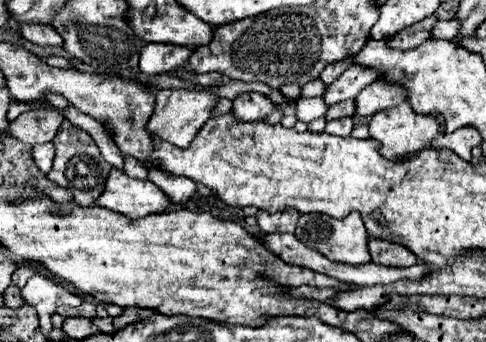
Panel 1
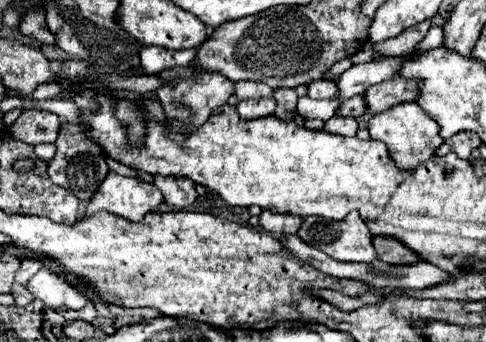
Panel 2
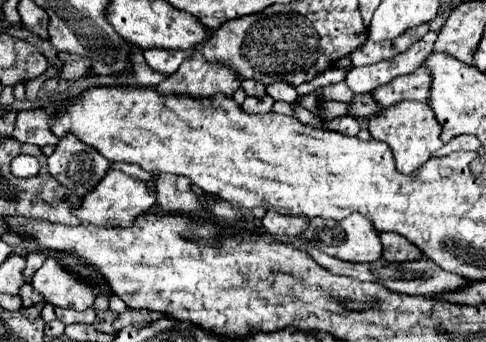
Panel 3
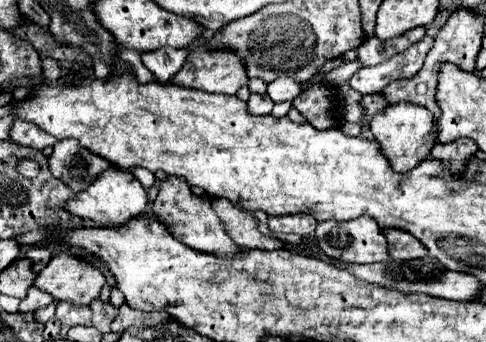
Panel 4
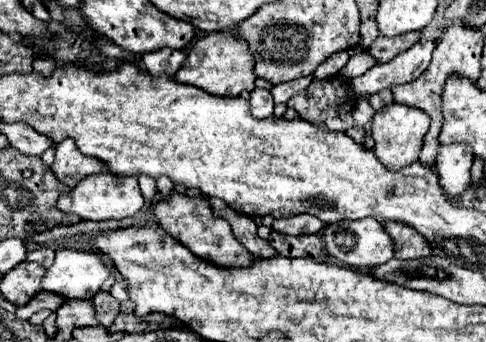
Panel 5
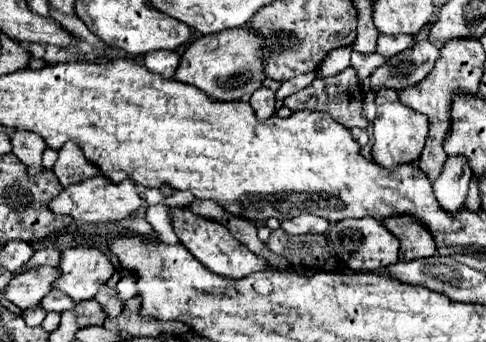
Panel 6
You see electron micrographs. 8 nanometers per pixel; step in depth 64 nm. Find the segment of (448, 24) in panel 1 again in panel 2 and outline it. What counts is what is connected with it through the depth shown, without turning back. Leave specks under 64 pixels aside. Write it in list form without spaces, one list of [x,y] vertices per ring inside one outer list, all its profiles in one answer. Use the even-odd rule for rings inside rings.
[[[432,26],[432,28],[428,30],[428,34],[424,36],[424,40],[416,46],[414,54],[416,54],[416,52],[426,52],[426,50],[430,50],[430,48],[436,48],[436,46],[442,44],[442,40],[444,40],[444,30],[442,30],[442,26]]]

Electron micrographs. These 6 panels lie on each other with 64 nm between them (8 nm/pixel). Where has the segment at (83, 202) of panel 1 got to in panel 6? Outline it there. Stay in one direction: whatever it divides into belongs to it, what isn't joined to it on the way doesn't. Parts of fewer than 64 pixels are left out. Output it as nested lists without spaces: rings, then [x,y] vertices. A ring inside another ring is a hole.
[[[68,142],[58,152],[58,162],[54,166],[54,174],[56,174],[58,182],[62,184],[62,188],[68,188],[86,178],[96,176],[98,172],[96,172],[96,168],[92,168],[92,164],[88,164],[88,160],[80,152],[80,148],[76,144]]]

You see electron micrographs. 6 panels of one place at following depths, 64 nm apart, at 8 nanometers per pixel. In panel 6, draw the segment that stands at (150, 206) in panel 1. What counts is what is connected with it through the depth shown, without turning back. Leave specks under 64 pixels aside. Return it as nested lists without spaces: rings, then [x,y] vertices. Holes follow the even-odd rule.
[[[94,176],[92,180],[84,180],[80,184],[74,184],[72,188],[64,188],[60,192],[60,196],[50,200],[48,208],[54,214],[72,216],[78,222],[96,224],[96,222],[124,220],[130,214],[134,214],[140,208],[140,204],[142,204],[142,198],[136,192],[136,186],[128,184],[128,180],[124,180],[124,184],[108,184],[108,180],[104,180],[104,176]]]

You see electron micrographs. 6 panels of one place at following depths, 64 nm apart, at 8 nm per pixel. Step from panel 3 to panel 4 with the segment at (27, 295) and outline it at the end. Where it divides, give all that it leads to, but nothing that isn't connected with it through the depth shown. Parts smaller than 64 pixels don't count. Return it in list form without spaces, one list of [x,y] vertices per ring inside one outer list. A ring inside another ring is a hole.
[[[32,286],[28,290],[28,298],[20,302],[18,312],[36,312],[38,308],[44,308],[44,306],[50,306],[50,304],[56,304],[56,300],[48,292]]]

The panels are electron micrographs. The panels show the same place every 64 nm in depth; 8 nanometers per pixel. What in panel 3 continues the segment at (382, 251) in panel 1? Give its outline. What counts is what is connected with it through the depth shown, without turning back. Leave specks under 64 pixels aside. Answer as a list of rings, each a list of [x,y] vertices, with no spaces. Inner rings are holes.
[[[384,232],[384,234],[380,234],[380,240],[384,244],[384,258],[388,258],[388,260],[406,262],[406,260],[416,260],[422,256],[418,246],[414,246],[408,238],[404,238],[396,232]]]

